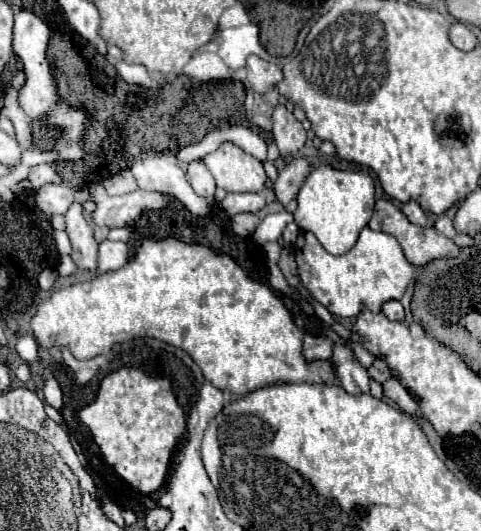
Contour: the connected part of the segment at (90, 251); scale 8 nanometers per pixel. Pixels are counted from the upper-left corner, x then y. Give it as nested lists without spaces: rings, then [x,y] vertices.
[[[73,203],[71,209],[65,213],[67,221],[67,235],[73,243],[73,253],[71,259],[79,267],[79,271],[97,271],[97,249],[99,243],[95,239],[93,227],[87,223],[87,219],[81,213],[81,205]]]

